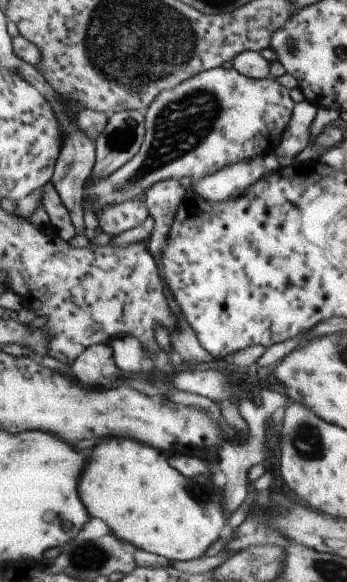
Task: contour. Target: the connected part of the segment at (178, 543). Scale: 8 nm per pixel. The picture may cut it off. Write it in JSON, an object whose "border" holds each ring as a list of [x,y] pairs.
{"border":[[[107,437],[97,441],[87,459],[79,481],[77,493],[89,517],[99,517],[119,541],[128,541],[137,549],[156,553],[168,561],[183,561],[198,558],[217,539],[225,534],[228,518],[221,517],[221,493],[213,489],[211,476],[187,479],[169,467],[165,453],[159,453],[155,447],[145,443],[125,439],[125,437]]]}

